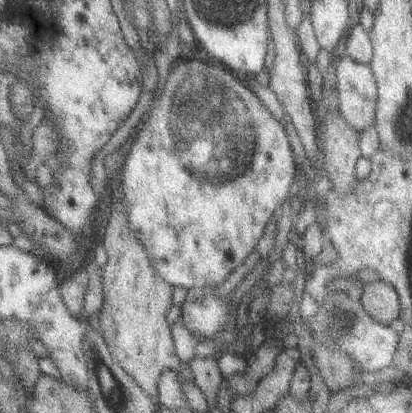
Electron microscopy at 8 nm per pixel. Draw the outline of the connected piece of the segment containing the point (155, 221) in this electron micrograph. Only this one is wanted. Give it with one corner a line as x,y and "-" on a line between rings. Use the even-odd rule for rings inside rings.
255,97
255,109
247,109
247,113
253,117
255,121
255,137
257,137
257,145
255,145
255,153
253,153
253,159
251,159
251,167
247,167
237,179
233,179
231,183
225,183
225,185
231,185
231,187
221,187
219,193
211,193
209,197
209,183
199,183
195,181
191,173
189,173
180,163
177,163
177,159
173,157
171,149
173,149
173,139
171,139
171,133
159,133
159,129
163,129
163,123
167,125
167,115
161,111
148,111
143,119
141,125
136,127
137,133
133,135
128,143
128,149
126,149
126,155
120,165
118,171
118,182
119,192
121,192
121,204
126,211
126,220
128,223
129,231
136,235
138,242
145,248
147,257
149,258
150,266
156,271
156,274
165,282
167,285
174,287
183,287
183,289
189,290
192,288
201,289
203,287
211,287
221,284
227,279
229,273
241,264
241,261
245,261
247,255
254,251
254,247
261,235
263,235
263,229
267,222
276,216
281,204
287,199
287,193
289,191
291,183
293,183
293,177
295,173
295,159
291,155
291,147
289,147
289,141
285,134
285,129
279,122
276,122
273,117
265,110
265,107

